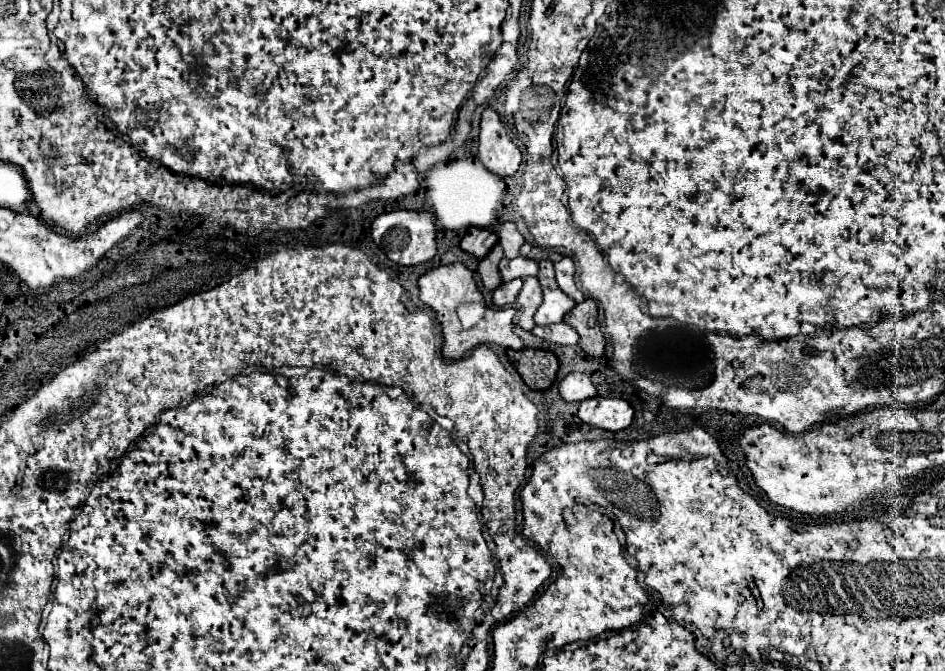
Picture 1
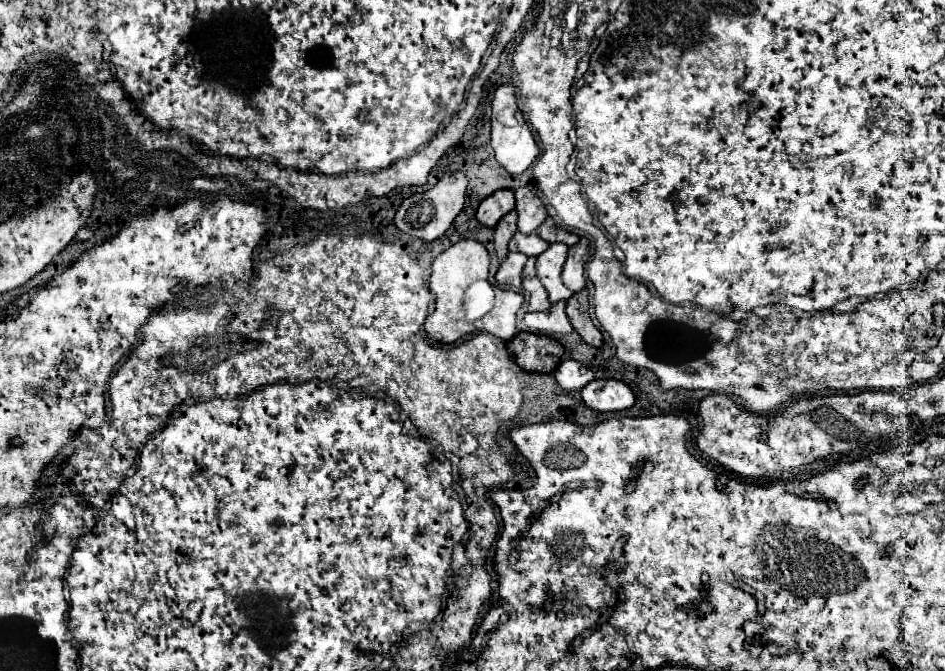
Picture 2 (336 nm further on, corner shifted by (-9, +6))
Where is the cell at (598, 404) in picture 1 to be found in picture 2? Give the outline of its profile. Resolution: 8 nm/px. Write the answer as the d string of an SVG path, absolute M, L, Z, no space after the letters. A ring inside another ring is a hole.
M594 379L582 389L582 399L584 403L600 413L608 411L624 411L634 405L634 393L632 389L616 379Z

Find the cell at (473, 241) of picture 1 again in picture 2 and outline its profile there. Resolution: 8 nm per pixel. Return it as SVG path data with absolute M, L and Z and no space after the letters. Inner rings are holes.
M496 191L494 195L486 197L476 213L476 219L484 227L496 227L498 221L514 209L514 193L512 191Z

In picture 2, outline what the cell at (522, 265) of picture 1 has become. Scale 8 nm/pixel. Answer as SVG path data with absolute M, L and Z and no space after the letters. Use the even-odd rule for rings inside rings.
M516 233L508 245L508 249L512 253L524 253L528 257L538 257L542 251L548 249L548 243L544 239L540 239L536 233L532 235L522 235L522 233Z

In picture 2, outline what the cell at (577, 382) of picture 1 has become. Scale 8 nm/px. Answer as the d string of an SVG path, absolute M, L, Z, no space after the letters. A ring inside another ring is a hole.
M570 359L570 361L562 361L558 365L558 369L554 371L554 377L562 389L580 391L594 379L594 373L590 369L586 369L582 363Z

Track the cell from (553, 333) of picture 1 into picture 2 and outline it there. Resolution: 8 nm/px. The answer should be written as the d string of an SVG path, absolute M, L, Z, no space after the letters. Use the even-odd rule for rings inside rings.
M560 301L556 305L552 305L548 311L542 313L526 313L524 323L528 325L530 331L538 331L538 333L572 333L572 323L568 321L566 313L566 303Z

